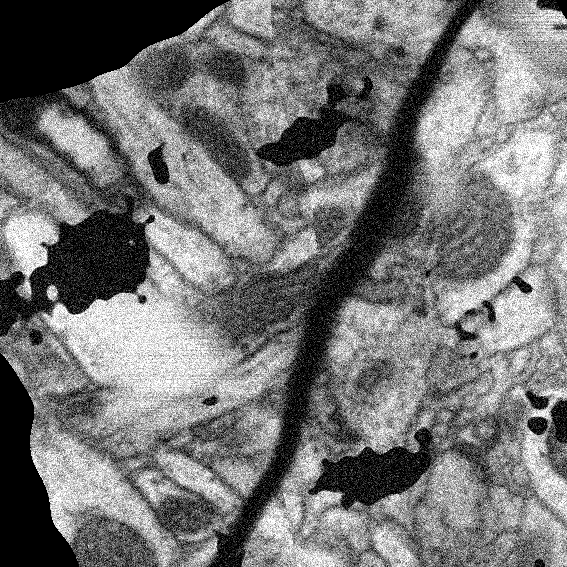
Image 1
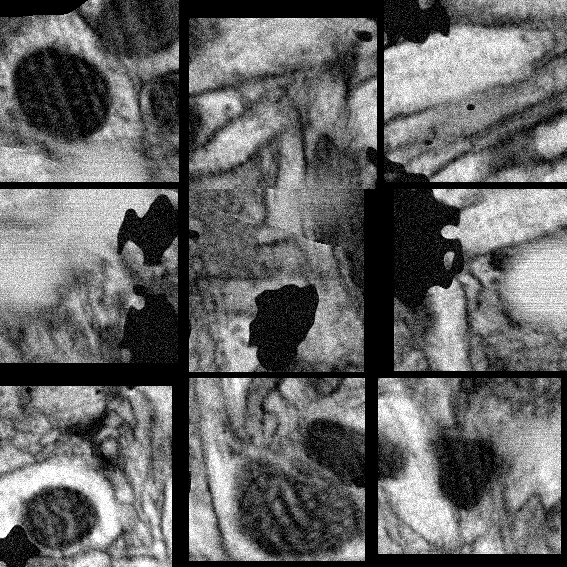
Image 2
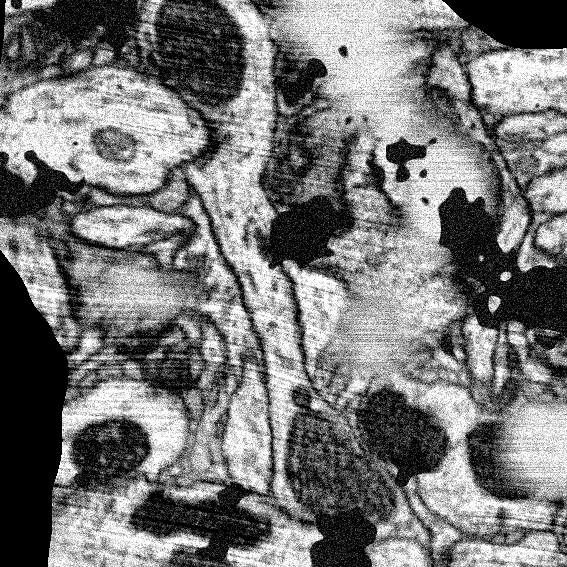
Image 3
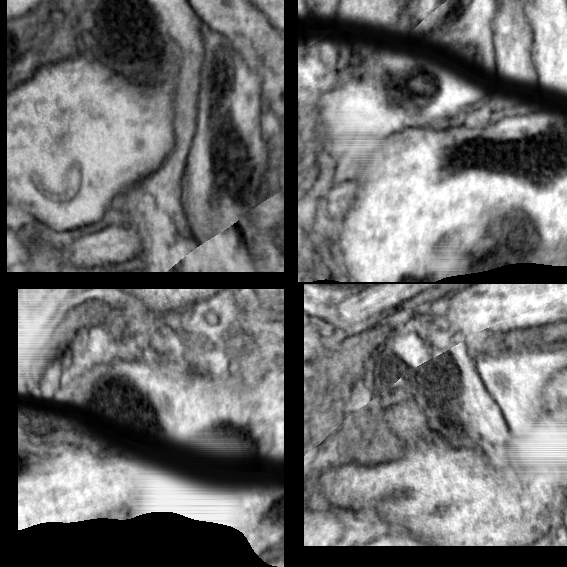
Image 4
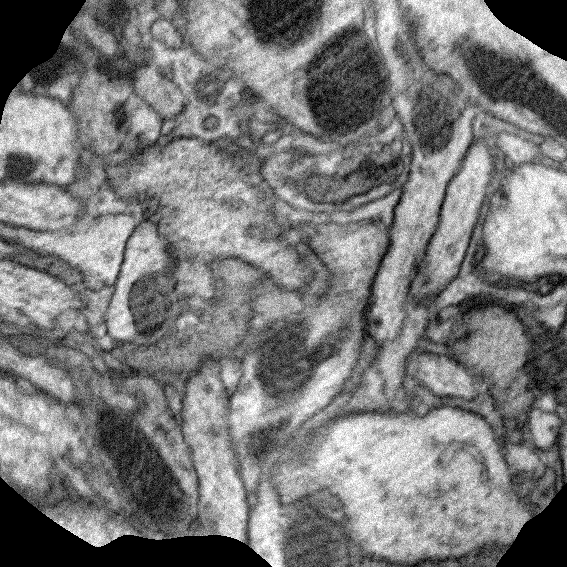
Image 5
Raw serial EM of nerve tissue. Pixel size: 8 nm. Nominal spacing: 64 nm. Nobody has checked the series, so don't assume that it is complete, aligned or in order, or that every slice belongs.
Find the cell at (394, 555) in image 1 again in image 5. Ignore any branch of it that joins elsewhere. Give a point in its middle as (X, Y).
(441, 375)

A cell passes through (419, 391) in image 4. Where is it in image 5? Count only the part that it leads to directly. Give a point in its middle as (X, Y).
(143, 307)

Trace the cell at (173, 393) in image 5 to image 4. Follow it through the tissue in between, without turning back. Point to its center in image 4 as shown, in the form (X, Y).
(319, 324)

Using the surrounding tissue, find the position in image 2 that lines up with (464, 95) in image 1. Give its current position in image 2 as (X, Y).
(437, 524)

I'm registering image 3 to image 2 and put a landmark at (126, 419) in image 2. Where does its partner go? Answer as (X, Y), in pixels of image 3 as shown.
(191, 335)

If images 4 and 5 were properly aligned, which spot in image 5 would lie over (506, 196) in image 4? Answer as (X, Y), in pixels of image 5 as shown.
(560, 67)

